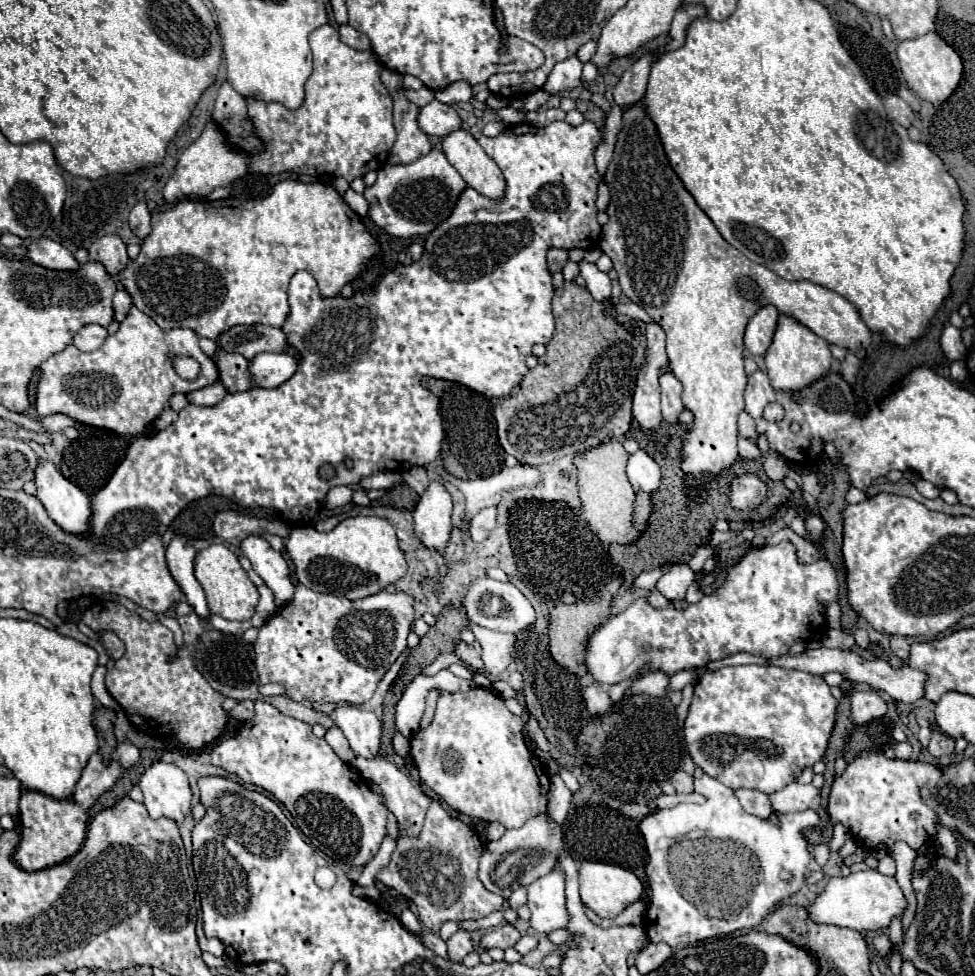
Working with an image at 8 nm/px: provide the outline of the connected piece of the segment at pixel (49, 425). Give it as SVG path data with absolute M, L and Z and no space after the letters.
M51 414L51 416L45 416L41 420L41 426L47 430L47 432L63 432L65 428L69 426L79 426L77 422L73 422L69 416L65 414Z

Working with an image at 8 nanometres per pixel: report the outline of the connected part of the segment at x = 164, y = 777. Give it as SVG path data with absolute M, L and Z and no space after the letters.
M157 762L157 764L149 766L139 780L139 788L145 796L143 804L151 818L171 818L173 822L181 824L185 820L187 812L191 810L191 788L189 788L187 774L181 768L177 768L175 764Z

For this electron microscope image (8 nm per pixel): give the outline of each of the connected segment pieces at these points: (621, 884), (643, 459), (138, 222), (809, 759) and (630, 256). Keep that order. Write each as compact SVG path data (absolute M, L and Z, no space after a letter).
M583 862L579 868L579 884L581 884L581 900L585 906L589 906L597 916L601 918L615 918L621 914L629 904L637 902L643 894L641 880L615 864L603 864L603 862Z
M637 450L635 454L629 456L627 478L633 490L657 492L661 484L661 470L659 470L659 464L645 450Z
M137 202L129 212L129 228L141 240L145 240L151 234L151 214L145 202Z
M727 666L727 668L715 670L715 672L705 672L699 678L699 682L695 684L693 702L691 702L683 732L685 732L687 748L693 756L693 762L697 766L701 766L705 774L721 780L727 788L733 788L733 790L735 788L751 788L751 790L761 790L765 794L773 794L773 792L781 790L783 786L795 782L797 776L805 768L811 768L817 760L823 758L831 730L833 730L833 724L835 724L835 712L837 712L837 698L833 698L827 682L821 676L813 676L813 674L807 674L807 672L801 672L801 670L783 670L783 668L777 668L777 666Z
M639 100L635 104L631 104L627 110L623 110L623 128L619 130L617 134L617 142L615 142L615 152L613 152L613 160L605 172L607 176L607 186L611 190L611 202L607 206L607 214L609 214L609 222L603 226L603 236L601 236L601 250L605 254L609 254L609 258L613 260L613 266L619 274L619 284L625 292L625 296L629 296L635 304L639 304L641 300L641 306L643 310L663 328L663 332L667 334L667 356L669 356L669 364L671 364L671 372L679 378L679 382L683 384L683 404L687 410L691 410L695 414L695 420L693 420L693 428L685 434L685 440L683 440L683 452L685 452L685 458L683 458L683 464L681 468L685 470L687 474L687 486L691 488L697 488L699 484L699 478L705 476L705 474L717 474L725 468L729 468L735 460L737 460L737 416L739 412L743 412L745 408L745 402L743 402L743 392L745 392L745 386L747 386L747 374L743 370L743 332L745 332L745 326L749 322L749 318L763 306L767 304L773 304L779 314L785 314L793 320L797 320L799 324L803 324L805 328L809 328L811 332L815 332L817 336L821 336L823 340L827 340L829 344L837 344L841 348L847 348L847 350L857 350L857 348L867 348L871 344L871 332L869 328L865 326L865 322L859 318L859 312L857 308L845 300L843 296L839 296L837 292L829 290L829 288L823 288L819 284L813 284L813 282L789 282L789 280L783 280L781 276L777 276L775 272L771 272L769 268L757 264L757 262L751 262L747 256L743 256L737 248L733 248L729 242L725 242L725 238L719 234L719 230L715 228L715 224L709 220L709 216L697 206L695 198L685 190L683 182L679 180L679 176L675 174L675 170L671 168L669 160L667 160L667 154L663 150L663 144L661 144L661 138L657 134L657 128L653 124L653 120L647 116L645 112L645 102Z

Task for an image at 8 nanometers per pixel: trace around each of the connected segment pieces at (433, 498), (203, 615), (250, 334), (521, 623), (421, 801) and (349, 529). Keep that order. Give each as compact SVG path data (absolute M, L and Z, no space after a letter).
M431 482L427 492L419 498L415 516L415 536L425 548L441 554L451 534L451 496L439 482Z
M175 536L171 540L171 544L167 546L167 568L173 576L173 580L179 584L181 592L185 594L187 602L191 604L193 612L201 618L201 620L209 620L211 612L203 594L201 584L197 582L195 574L193 574L193 560L195 560L195 548L189 544L187 538L183 536Z
M253 324L253 326L233 326L217 338L219 348L231 354L241 354L247 360L261 352L283 352L287 338L281 328Z
M477 578L465 598L463 598L465 610L467 610L467 618L473 624L479 624L483 628L489 630L497 630L497 632L519 632L525 630L529 624L535 622L535 610L531 606L531 602L509 582L497 582L493 578Z
M355 758L353 762L349 762L351 768L355 768L363 778L369 778L373 780L379 788L381 788L381 794L385 796L385 804L389 808L389 812L393 812L393 816L397 818L397 824L405 830L407 836L419 836L421 828L423 828L423 818L425 818L425 812L427 812L427 806L431 802L431 798L421 790L421 788L415 788L411 784L411 778L401 772L395 764L387 762L385 758L377 758L377 760L365 760L365 758Z
M375 516L347 518L331 532L295 528L291 530L285 548L295 564L297 580L303 586L321 594L345 596L349 600L361 600L379 594L407 572L407 562L397 544L395 528L387 520Z

